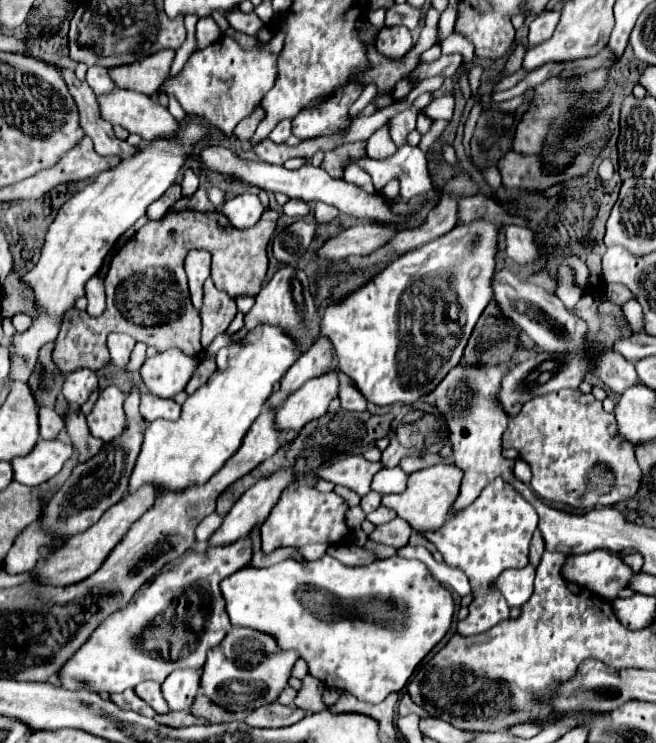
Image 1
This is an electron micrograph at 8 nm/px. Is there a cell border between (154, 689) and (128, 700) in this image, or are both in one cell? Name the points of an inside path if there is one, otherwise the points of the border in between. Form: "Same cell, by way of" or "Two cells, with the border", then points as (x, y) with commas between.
Two cells, with the border (134, 689), (136, 691), (136, 694), (140, 696), (141, 699), (144, 699), (156, 711), (156, 714)

